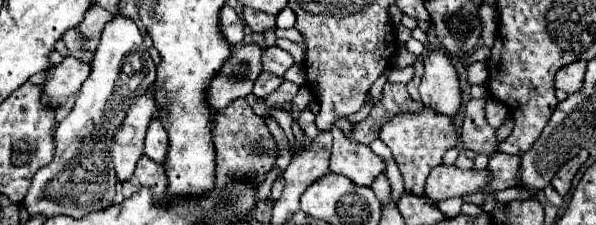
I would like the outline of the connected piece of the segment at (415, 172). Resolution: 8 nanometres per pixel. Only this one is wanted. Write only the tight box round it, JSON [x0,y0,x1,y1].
[379,107,457,206]

